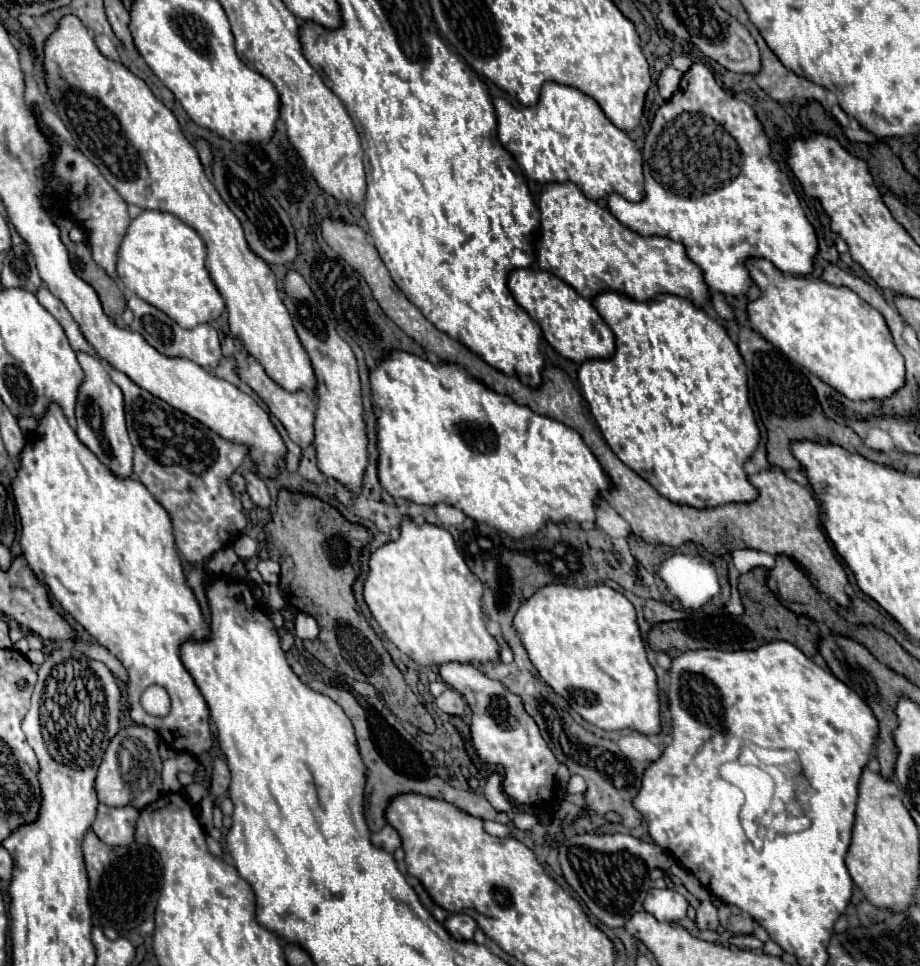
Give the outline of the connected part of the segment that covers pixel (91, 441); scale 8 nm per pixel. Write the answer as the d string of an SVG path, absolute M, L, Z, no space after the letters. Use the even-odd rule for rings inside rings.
M82 351L76 353L78 361L86 373L84 383L78 393L76 403L76 421L78 421L78 439L120 479L132 477L132 443L124 423L124 399L118 385L110 381L106 367Z

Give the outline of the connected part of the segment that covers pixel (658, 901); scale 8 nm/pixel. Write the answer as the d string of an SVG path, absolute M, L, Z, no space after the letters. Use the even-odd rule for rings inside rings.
M650 889L644 901L644 909L658 921L682 921L686 917L688 901L674 889Z

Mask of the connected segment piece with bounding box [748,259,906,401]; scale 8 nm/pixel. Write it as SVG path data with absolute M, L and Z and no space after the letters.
M750 259L748 269L756 287L760 289L760 297L748 303L750 323L766 341L778 347L788 359L800 363L812 375L820 377L824 383L828 383L832 389L836 389L852 401L884 401L894 397L896 391L904 387L904 357L896 349L884 317L864 299L860 299L852 289L832 287L828 283L814 281L808 277L784 275L766 259Z

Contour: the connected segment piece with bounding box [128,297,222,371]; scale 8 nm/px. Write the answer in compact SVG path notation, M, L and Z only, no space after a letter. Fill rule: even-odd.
M132 297L128 301L128 307L134 311L134 321L132 321L130 329L140 333L148 341L148 345L152 345L158 353L164 353L166 357L190 359L196 365L200 365L204 369L210 369L210 371L218 367L218 363L222 359L222 351L220 351L220 337L218 337L218 333L212 325L198 325L194 329L182 329L166 313L162 313L160 309L152 307L150 303L146 303L138 297Z

